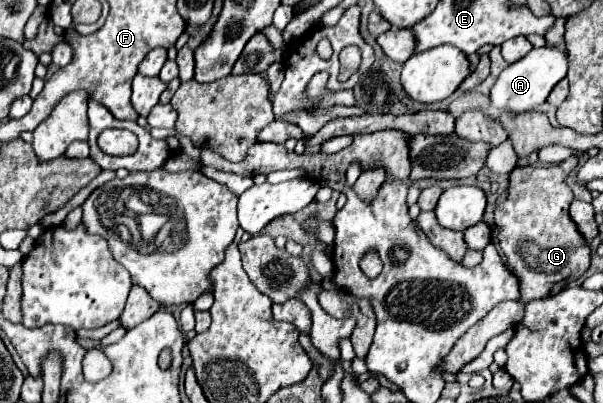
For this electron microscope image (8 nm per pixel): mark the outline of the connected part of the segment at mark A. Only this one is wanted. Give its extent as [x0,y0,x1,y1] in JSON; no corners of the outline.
[491,46,567,112]

